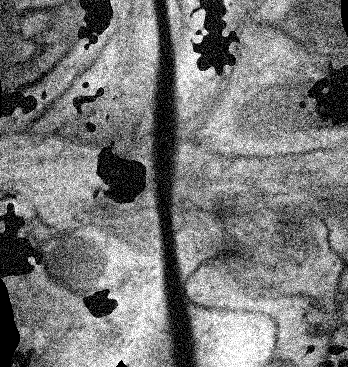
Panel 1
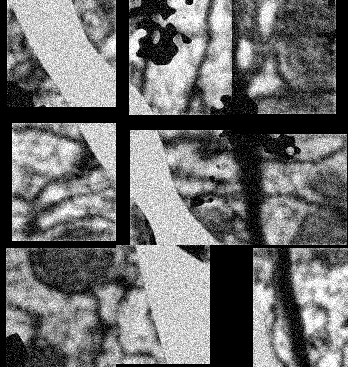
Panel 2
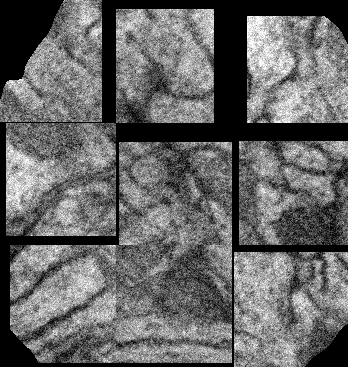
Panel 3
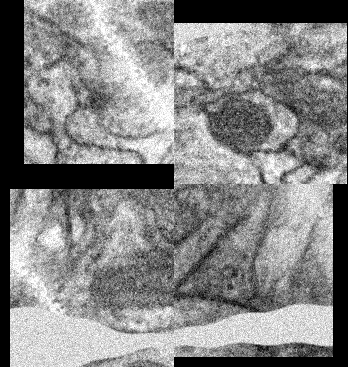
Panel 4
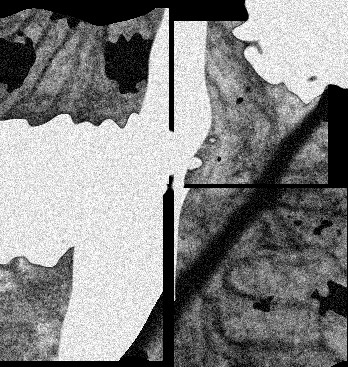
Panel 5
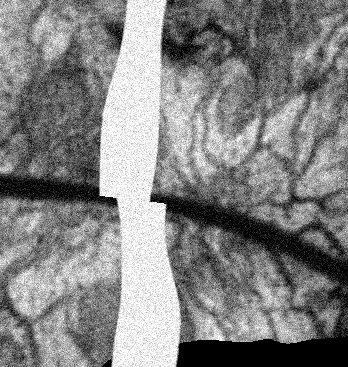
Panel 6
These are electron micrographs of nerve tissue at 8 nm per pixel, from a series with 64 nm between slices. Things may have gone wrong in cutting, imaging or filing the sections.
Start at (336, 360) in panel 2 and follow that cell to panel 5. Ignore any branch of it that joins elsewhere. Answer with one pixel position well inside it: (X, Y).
(310, 277)

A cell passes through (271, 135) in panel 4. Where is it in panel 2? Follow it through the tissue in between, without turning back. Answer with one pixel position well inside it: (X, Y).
(73, 258)

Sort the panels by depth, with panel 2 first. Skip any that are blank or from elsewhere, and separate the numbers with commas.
2, 4, 1, 3, 5, 6

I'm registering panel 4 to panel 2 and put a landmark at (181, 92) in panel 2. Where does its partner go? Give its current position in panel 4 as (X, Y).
(287, 278)

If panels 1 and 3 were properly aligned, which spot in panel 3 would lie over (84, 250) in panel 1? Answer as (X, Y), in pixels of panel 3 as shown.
(292, 235)

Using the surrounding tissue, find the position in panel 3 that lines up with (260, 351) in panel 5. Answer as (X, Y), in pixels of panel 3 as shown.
(288, 37)

